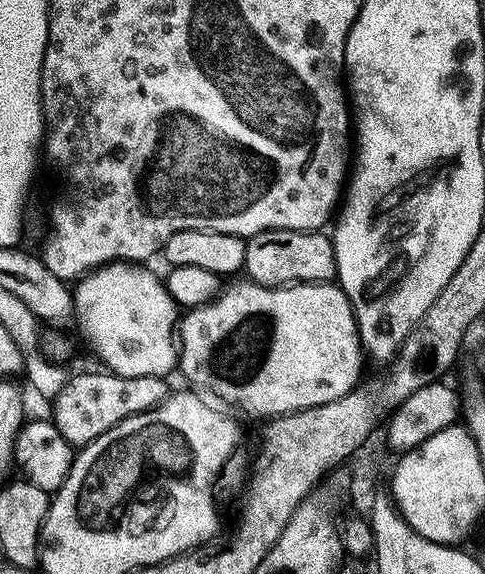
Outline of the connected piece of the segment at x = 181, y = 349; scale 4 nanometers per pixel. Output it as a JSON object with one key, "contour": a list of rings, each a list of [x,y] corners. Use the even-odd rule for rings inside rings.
{"contour":[[[241,279],[233,285],[225,284],[212,301],[196,308],[189,308],[178,321],[178,369],[184,372],[184,377],[192,387],[204,390],[202,383],[202,367],[206,371],[206,355],[236,355],[236,402],[231,408],[236,411],[249,413],[252,417],[271,419],[282,417],[289,413],[301,413],[304,409],[317,409],[319,405],[330,403],[342,395],[352,392],[361,384],[360,372],[364,369],[366,354],[360,344],[360,332],[356,326],[356,316],[352,310],[350,299],[340,290],[339,284],[316,285],[317,283],[297,283],[294,285],[259,285],[256,281]]]}

